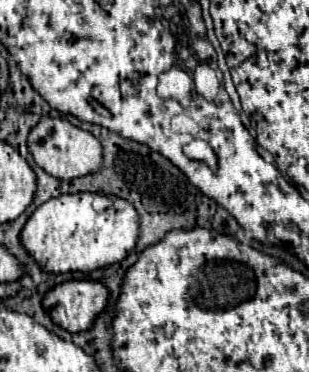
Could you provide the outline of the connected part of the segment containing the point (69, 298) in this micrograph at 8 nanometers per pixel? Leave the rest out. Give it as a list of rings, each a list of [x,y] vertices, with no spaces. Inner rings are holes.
[[[68,280],[46,292],[42,308],[54,324],[68,330],[70,334],[76,334],[92,326],[106,300],[108,290],[100,282]]]

